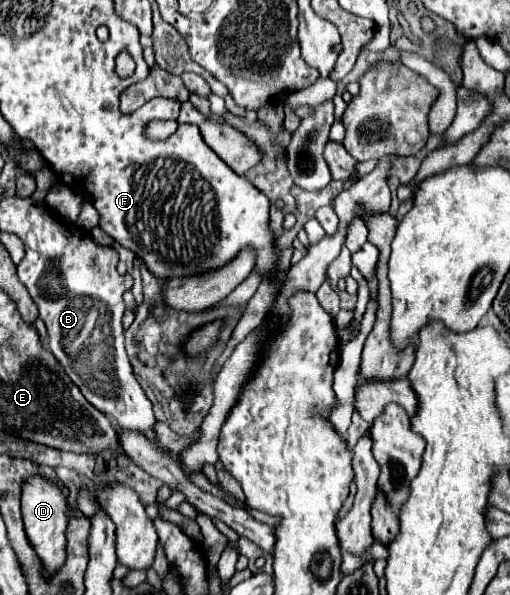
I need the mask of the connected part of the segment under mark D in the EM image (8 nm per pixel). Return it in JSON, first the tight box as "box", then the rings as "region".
{"box":[20,474,76,578],"region":[[[34,474],[30,478],[24,480],[22,484],[22,494],[20,494],[20,502],[22,502],[22,522],[24,522],[24,532],[28,536],[30,546],[34,548],[36,556],[42,562],[42,574],[44,578],[54,576],[66,562],[66,526],[68,520],[72,516],[76,516],[76,512],[66,504],[66,498],[62,494],[62,490],[56,486],[56,482]]]}

